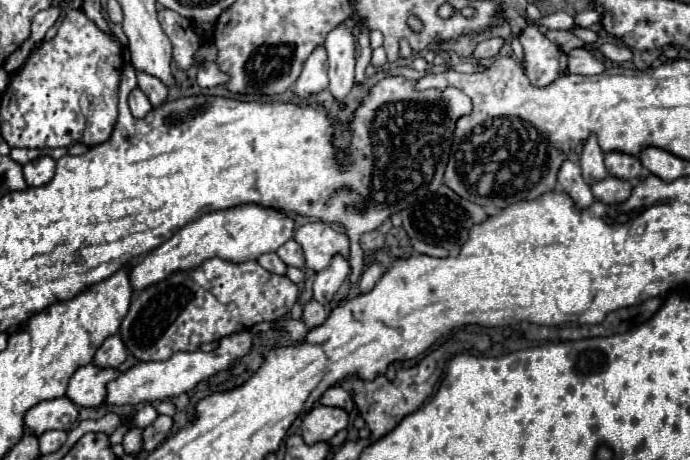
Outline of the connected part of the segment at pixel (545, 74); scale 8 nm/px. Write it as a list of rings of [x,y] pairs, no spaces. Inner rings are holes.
[[[529,25],[521,31],[519,41],[525,49],[523,71],[535,87],[547,87],[559,77],[561,51],[551,43],[535,25]]]

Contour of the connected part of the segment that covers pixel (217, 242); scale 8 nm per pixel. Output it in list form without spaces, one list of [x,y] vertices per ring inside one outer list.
[[[245,203],[245,205],[235,205],[229,209],[211,211],[203,215],[201,219],[187,223],[169,241],[153,249],[145,257],[145,261],[137,263],[131,269],[129,277],[135,289],[143,289],[147,285],[163,281],[173,271],[193,269],[211,257],[219,257],[219,259],[233,261],[233,263],[257,259],[259,255],[275,251],[277,247],[287,243],[293,237],[293,227],[295,225],[293,225],[291,215],[275,207],[261,207],[257,203]]]

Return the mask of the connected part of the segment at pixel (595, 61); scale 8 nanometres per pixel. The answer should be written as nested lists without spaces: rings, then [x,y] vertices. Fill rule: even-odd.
[[[573,49],[569,53],[569,73],[577,75],[599,75],[605,71],[605,63],[587,49]]]

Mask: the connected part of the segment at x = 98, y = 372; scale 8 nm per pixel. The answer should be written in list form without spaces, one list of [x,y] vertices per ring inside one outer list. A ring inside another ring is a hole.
[[[89,363],[71,377],[67,397],[79,407],[97,407],[105,401],[105,385],[117,375],[117,369],[99,369]]]

